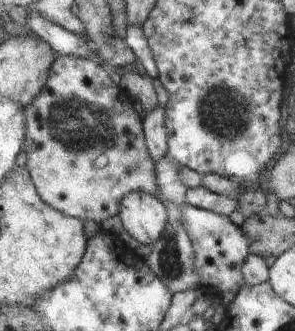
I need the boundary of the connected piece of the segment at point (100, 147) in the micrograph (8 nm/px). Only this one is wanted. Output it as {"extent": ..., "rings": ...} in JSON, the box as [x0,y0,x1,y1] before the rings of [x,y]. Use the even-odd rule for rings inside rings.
{"extent":[25,56,160,224],"rings":[[[60,56],[56,57],[50,71],[50,78],[48,83],[38,94],[37,98],[34,98],[32,103],[26,106],[26,147],[25,152],[27,155],[27,164],[32,175],[33,182],[37,186],[37,191],[41,198],[45,200],[50,207],[56,208],[63,214],[77,217],[82,219],[82,221],[96,221],[96,223],[101,224],[104,219],[116,215],[120,209],[121,201],[130,192],[146,192],[150,195],[155,195],[160,197],[157,184],[156,176],[156,163],[150,159],[150,151],[148,148],[148,143],[146,143],[145,133],[142,133],[142,121],[138,117],[138,113],[132,109],[132,98],[128,97],[126,91],[122,91],[120,86],[116,87],[108,73],[102,69],[102,65],[99,65],[94,59],[91,58],[81,58],[80,56]],[[104,153],[107,156],[108,162],[104,167],[98,168],[94,166],[94,161],[97,157],[100,157]]]}

